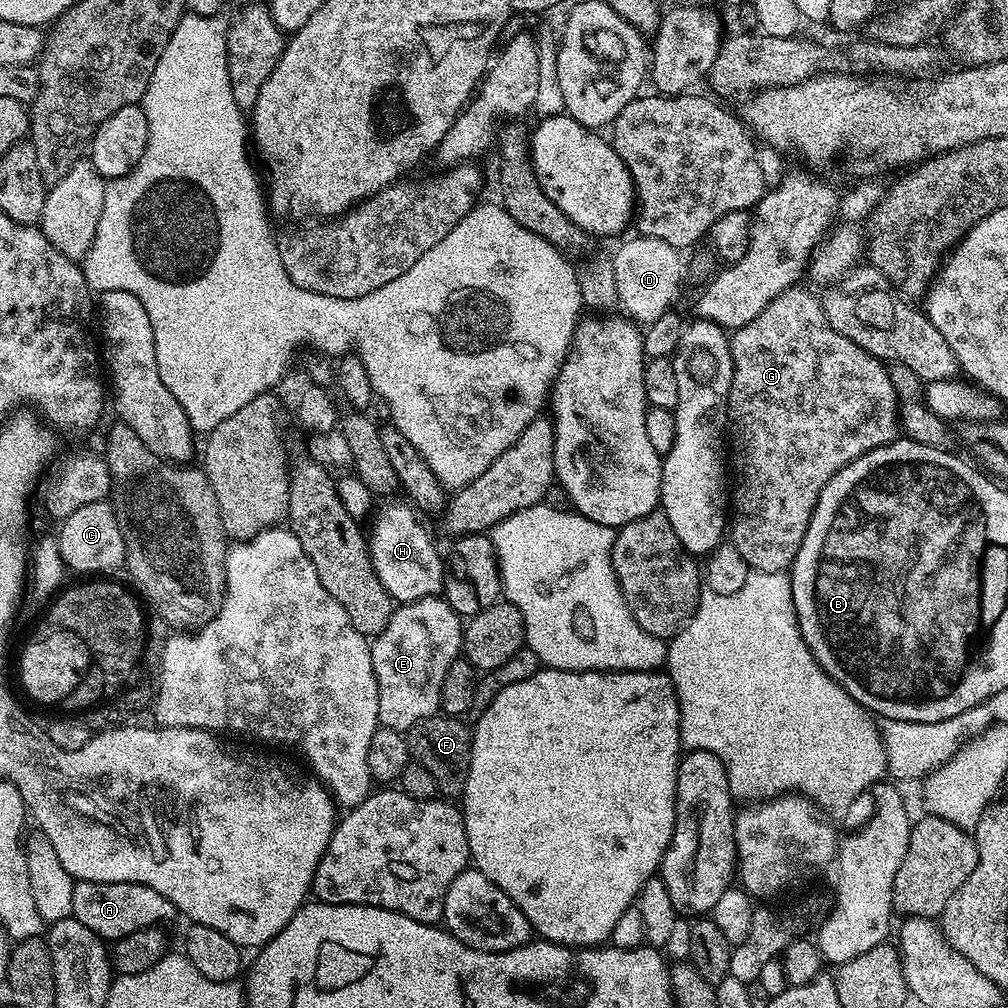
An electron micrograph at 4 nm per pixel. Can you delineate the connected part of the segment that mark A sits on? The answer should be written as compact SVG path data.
M85 880L75 881L73 886L71 919L82 922L82 926L86 926L89 930L94 930L94 934L98 934L100 939L105 942L121 940L143 928L167 925L167 920L176 915L175 906L166 898L162 898L162 894L158 894L158 890L150 890L150 886L142 886L134 882L86 882Z

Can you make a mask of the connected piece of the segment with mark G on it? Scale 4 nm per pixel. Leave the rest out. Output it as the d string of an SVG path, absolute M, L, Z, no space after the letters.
M804 286L787 288L754 322L746 322L746 326L735 329L730 336L732 350L732 381L728 391L728 414L726 432L730 437L730 542L742 554L753 572L788 572L794 558L802 546L802 538L806 538L806 530L810 526L810 518L814 514L814 506L830 478L838 474L850 462L862 458L870 450L880 448L883 444L891 444L898 436L898 399L894 385L888 374L885 361L872 356L862 346L850 342L838 330L830 326L824 313L824 305L819 295L807 292Z

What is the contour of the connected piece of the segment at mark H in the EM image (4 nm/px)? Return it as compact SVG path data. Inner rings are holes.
M392 502L381 503L384 505L375 509L370 520L372 532L370 528L366 536L368 553L382 586L397 605L409 604L427 596L440 596L444 590L446 567L442 552L436 549L427 530L420 525L421 517L414 511L411 503L388 503Z

